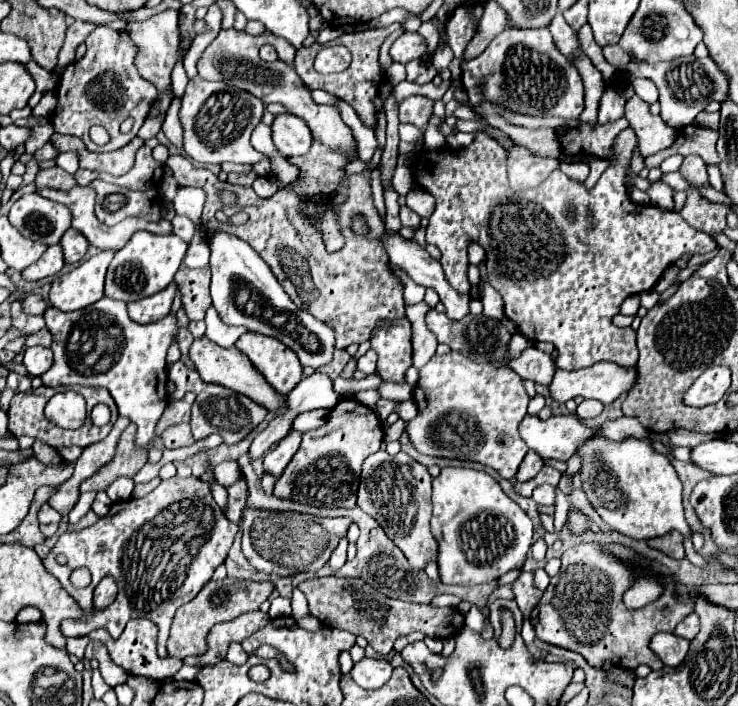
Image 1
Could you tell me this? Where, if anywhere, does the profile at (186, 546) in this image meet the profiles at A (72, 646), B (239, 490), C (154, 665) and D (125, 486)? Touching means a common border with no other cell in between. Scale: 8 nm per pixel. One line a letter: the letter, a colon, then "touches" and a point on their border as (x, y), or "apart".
A: touches (76, 636)
B: touches (230, 519)
C: touches (125, 626)
D: touches (122, 500)

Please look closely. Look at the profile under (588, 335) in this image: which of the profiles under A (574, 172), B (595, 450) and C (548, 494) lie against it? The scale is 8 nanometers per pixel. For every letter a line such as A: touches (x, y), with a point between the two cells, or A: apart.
A: touches (570, 177)
B: apart
C: apart

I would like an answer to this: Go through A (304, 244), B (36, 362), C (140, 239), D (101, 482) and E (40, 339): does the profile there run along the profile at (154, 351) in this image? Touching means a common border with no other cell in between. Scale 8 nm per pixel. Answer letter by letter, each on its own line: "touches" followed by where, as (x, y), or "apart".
A: apart
B: touches (51, 364)
C: touches (115, 299)
D: touches (135, 436)
E: touches (51, 335)

